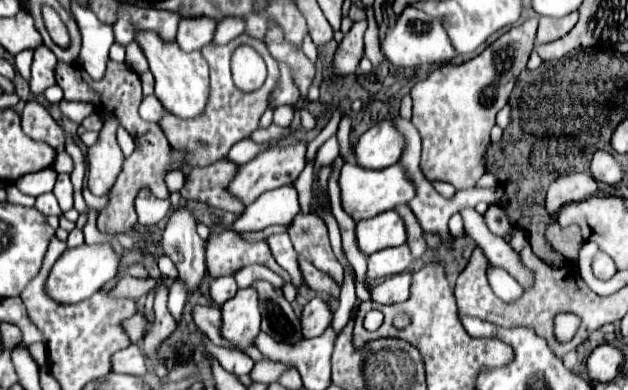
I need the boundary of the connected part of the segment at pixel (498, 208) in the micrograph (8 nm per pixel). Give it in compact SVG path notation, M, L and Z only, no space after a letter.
M507 198L501 204L497 204L497 202L490 204L485 213L486 223L490 231L502 238L512 228L511 222L509 222L505 209L503 208L505 202L507 202Z

